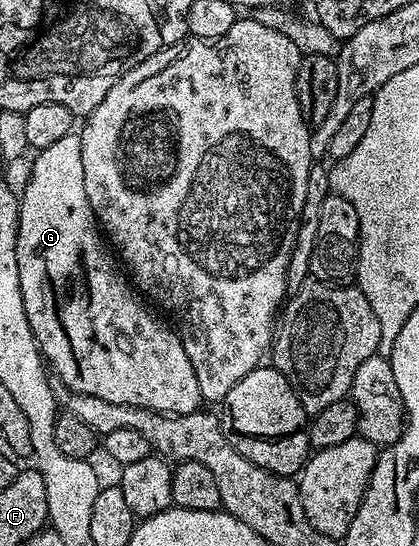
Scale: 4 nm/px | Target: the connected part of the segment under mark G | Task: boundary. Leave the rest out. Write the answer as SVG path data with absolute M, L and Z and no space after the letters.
M71 134L60 138L53 146L41 149L35 156L38 157L35 158L34 165L30 168L30 177L26 180L26 189L20 192L18 201L16 262L20 274L20 290L22 291L24 310L28 314L28 322L32 331L34 331L36 342L42 350L47 365L52 369L53 375L57 379L63 380L73 392L88 394L92 398L104 398L104 402L116 402L117 404L127 404L137 408L147 408L153 412L165 412L168 416L183 416L199 411L204 404L200 394L200 382L196 382L192 362L188 362L188 354L184 354L184 346L180 342L177 331L131 287L125 275L122 277L118 273L118 268L120 269L119 261L116 259L115 253L108 247L107 241L100 231L98 219L94 216L92 206L84 194L84 158L82 157L81 135Z

